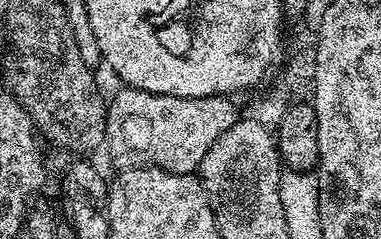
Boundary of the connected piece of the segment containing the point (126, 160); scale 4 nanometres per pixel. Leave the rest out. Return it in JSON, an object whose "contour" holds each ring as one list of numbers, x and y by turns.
{"contour":[[121,88,107,106,105,119,105,141,107,151,113,157,118,171,134,170,136,166,158,166,172,174,197,174,201,169,203,156,219,140,227,128,234,126,239,120,237,106,232,97,218,96,215,98,180,98,179,96,163,96,132,88]]}

